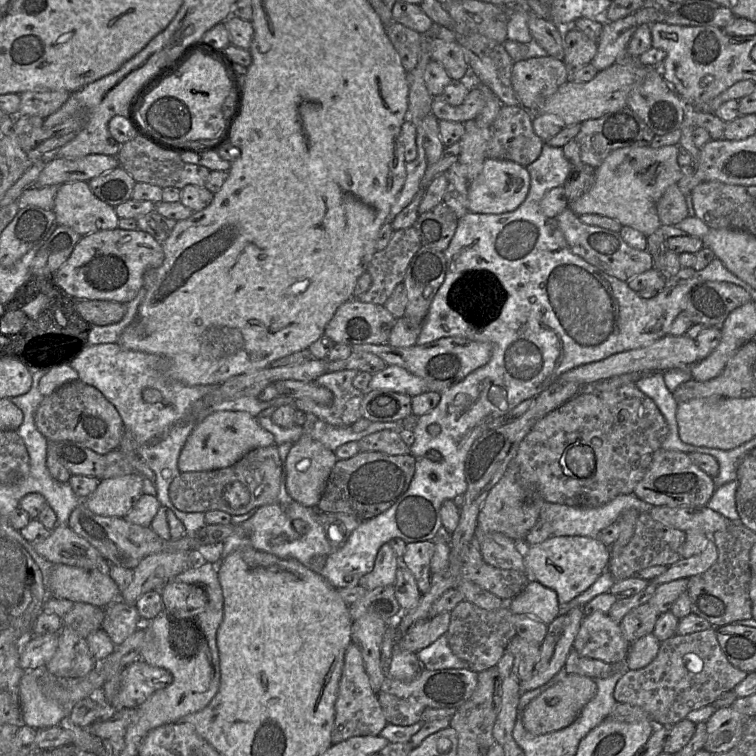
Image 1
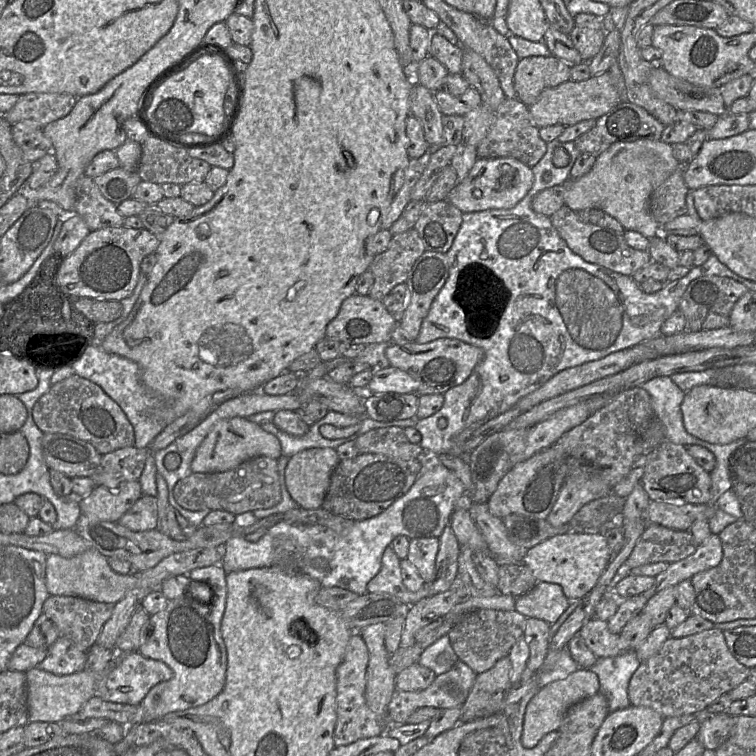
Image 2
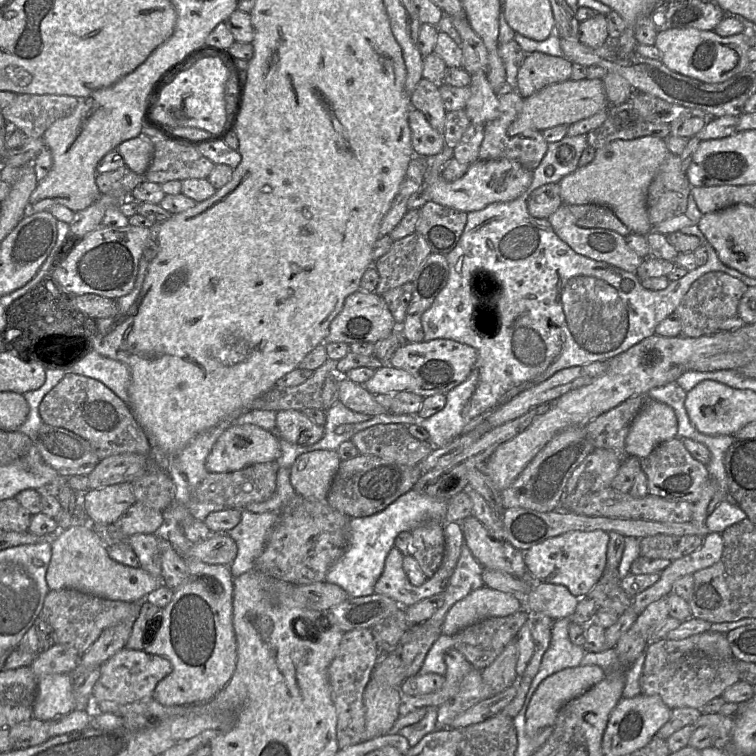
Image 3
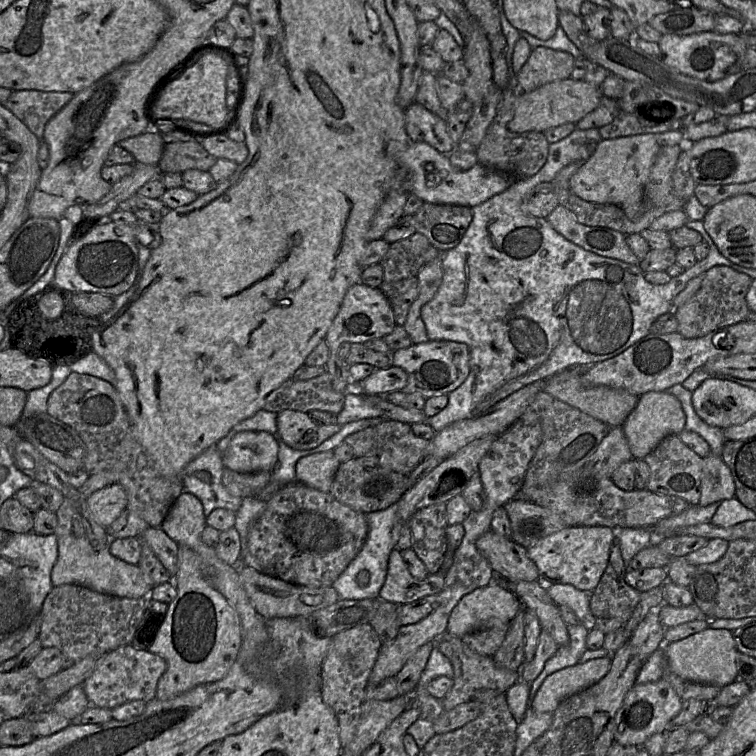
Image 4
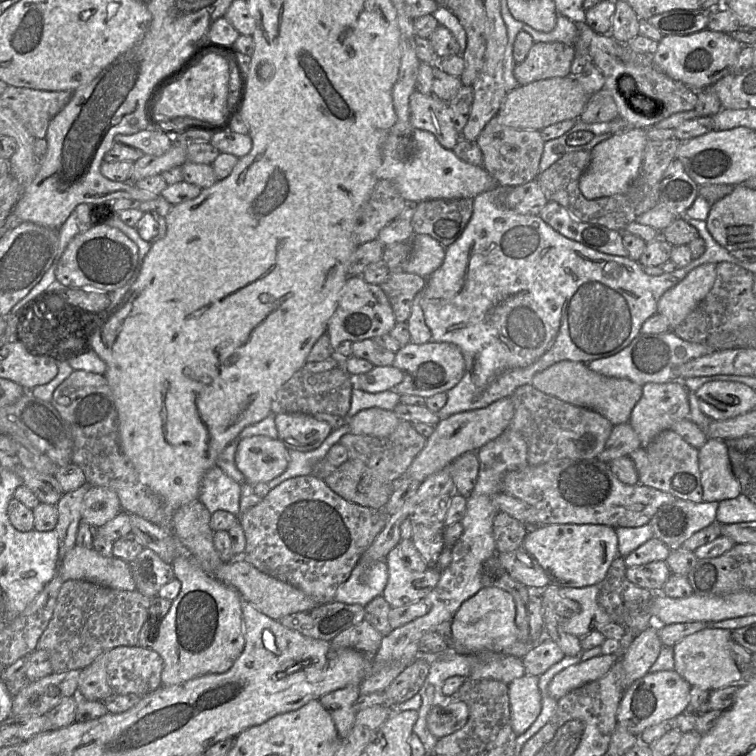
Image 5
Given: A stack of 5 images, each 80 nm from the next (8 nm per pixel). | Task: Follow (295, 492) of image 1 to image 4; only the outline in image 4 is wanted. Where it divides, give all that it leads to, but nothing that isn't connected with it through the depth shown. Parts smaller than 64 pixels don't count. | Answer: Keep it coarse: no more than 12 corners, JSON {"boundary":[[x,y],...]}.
{"boundary":[[333,451],[301,457],[296,481],[329,492],[340,463]]}

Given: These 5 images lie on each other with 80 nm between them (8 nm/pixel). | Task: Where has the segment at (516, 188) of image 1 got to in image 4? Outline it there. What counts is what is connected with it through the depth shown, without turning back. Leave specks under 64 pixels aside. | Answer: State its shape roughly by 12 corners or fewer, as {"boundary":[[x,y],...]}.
{"boundary":[[409,142],[398,157],[424,202],[477,206],[517,179]]}

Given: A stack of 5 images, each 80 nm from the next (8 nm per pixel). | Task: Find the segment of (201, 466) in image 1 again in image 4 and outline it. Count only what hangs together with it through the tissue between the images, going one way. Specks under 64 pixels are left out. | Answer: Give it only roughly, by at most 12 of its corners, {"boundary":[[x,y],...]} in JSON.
{"boundary":[[238,432],[222,454],[236,472],[272,471],[275,435]]}

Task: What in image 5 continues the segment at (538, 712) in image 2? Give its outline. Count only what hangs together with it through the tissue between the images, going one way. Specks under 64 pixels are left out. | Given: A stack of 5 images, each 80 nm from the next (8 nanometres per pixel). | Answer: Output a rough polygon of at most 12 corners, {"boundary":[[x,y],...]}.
{"boundary":[[600,655],[553,677],[548,692],[558,701],[603,677],[617,655]]}

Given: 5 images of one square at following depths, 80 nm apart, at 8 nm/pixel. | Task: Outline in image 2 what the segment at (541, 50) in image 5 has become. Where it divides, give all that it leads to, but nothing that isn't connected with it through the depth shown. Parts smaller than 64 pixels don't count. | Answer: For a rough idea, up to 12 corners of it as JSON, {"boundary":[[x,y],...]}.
{"boundary":[[554,56],[519,60],[516,98],[531,106],[544,90],[569,81]]}

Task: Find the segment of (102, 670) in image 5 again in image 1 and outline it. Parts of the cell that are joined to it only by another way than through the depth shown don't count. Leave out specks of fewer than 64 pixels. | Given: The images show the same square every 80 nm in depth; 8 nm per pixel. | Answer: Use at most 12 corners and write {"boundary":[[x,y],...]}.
{"boundary":[[139,659],[121,671],[117,709],[136,709],[172,682]]}

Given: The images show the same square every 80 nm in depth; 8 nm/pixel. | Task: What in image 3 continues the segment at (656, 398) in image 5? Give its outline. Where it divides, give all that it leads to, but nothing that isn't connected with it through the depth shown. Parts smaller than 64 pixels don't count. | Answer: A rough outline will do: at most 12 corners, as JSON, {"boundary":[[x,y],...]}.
{"boundary":[[648,400],[626,437],[629,456],[643,459],[677,437],[674,409]]}

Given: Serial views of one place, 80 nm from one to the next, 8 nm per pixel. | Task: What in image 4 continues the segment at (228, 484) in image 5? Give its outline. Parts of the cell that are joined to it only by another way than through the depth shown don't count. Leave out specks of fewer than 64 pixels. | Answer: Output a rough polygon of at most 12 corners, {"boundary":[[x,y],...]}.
{"boundary":[[218,442],[179,474],[207,517],[214,509],[237,512],[242,498],[222,484]]}

